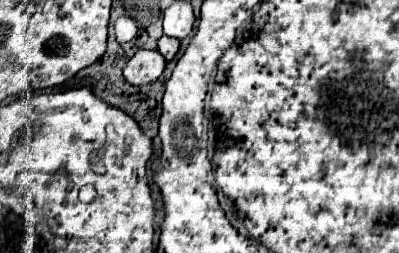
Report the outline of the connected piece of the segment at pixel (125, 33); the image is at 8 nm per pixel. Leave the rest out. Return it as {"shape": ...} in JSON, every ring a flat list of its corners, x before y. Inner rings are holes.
{"shape":[[119,17,119,19,115,21,115,37,117,37,119,43,131,41,131,39,135,37,135,33,137,33,137,27,135,27,133,19,129,19,129,17]]}

